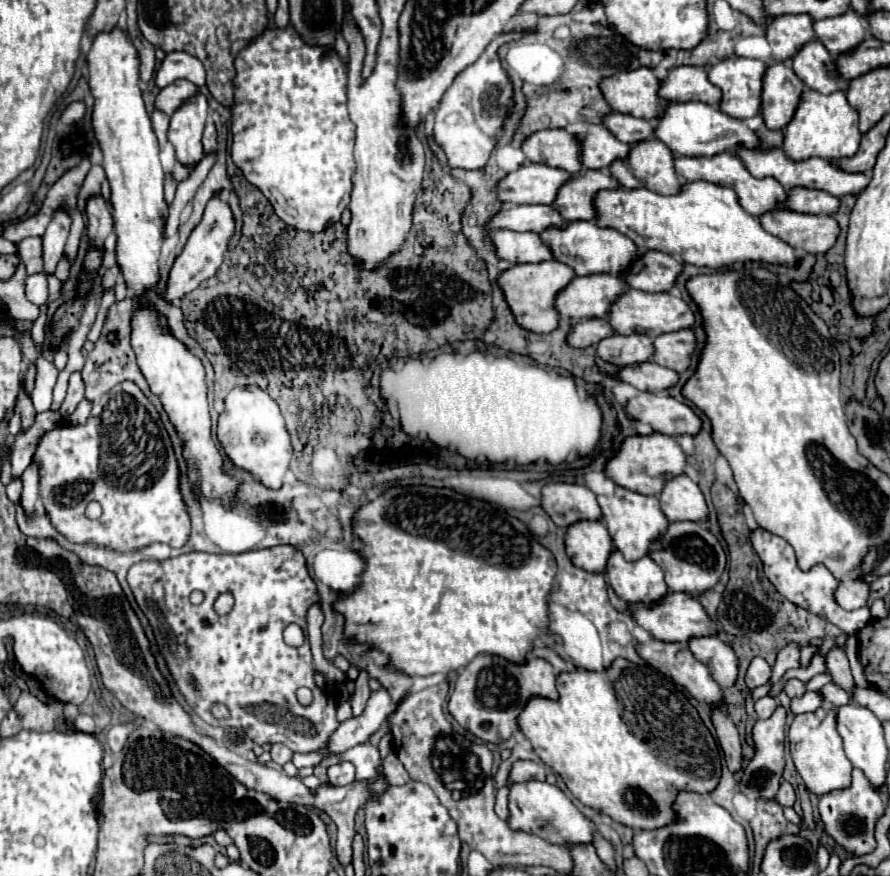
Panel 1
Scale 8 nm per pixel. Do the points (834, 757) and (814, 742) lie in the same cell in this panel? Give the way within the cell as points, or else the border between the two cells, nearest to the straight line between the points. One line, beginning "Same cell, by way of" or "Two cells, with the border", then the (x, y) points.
Same cell, by way of (824, 753)

